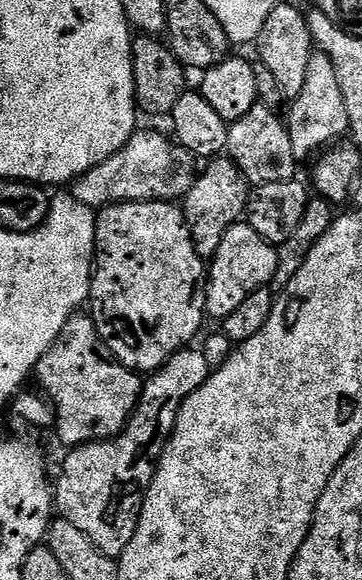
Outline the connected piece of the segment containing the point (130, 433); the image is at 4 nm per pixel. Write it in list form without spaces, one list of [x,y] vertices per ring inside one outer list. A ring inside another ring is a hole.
[[[189,346],[171,356],[157,372],[143,381],[140,401],[124,431],[113,440],[84,444],[67,453],[60,468],[60,481],[54,484],[54,504],[63,519],[74,522],[102,554],[118,558],[130,546],[142,514],[150,482],[160,463],[180,407],[208,381],[210,369],[203,351]]]

